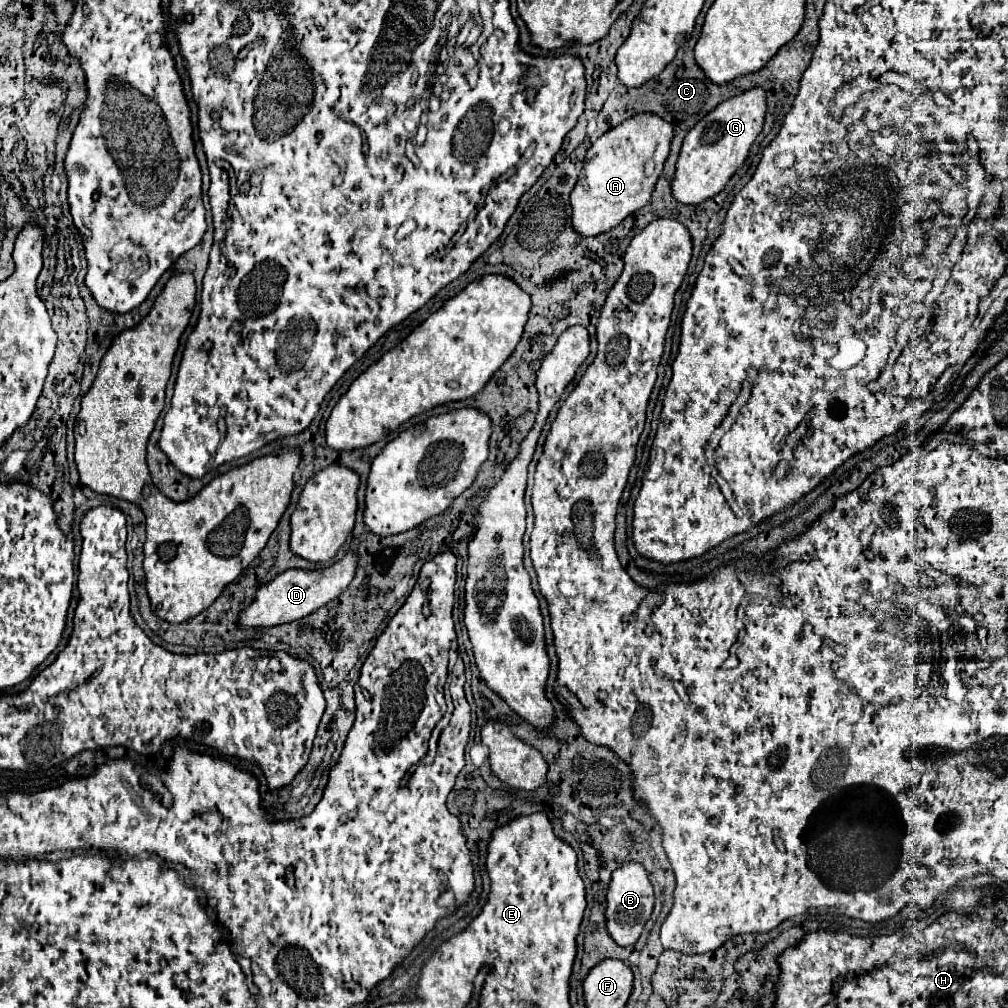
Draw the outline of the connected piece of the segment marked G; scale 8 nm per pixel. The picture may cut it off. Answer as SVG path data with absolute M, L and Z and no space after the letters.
M752 88L740 96L734 96L706 114L682 142L676 172L670 184L674 200L678 200L680 204L700 204L716 196L746 160L752 142L762 132L764 114L766 94L762 92L762 88Z

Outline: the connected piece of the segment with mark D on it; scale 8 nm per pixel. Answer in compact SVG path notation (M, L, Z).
M346 552L334 566L324 568L324 570L314 570L314 572L286 570L286 572L280 572L270 582L262 584L258 588L250 606L244 608L242 614L238 616L238 626L242 626L242 628L270 628L270 626L288 624L288 622L294 622L294 620L300 620L300 618L312 614L320 606L338 598L348 588L350 580L354 578L354 572L356 572L356 560L358 558L354 552Z

